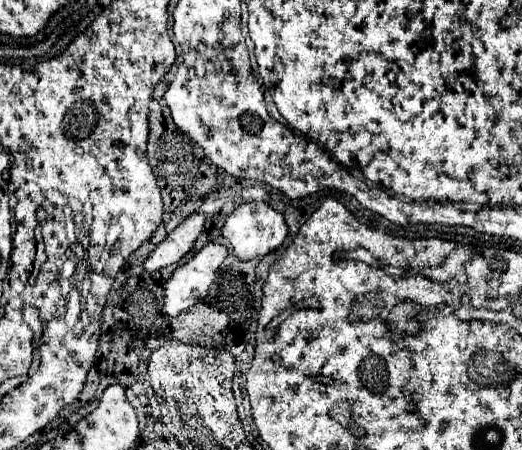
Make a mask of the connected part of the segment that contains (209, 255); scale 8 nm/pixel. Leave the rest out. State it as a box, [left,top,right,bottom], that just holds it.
[164,243,228,317]

